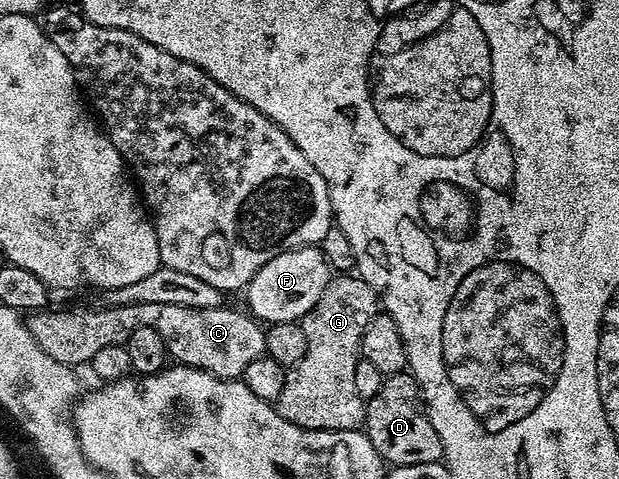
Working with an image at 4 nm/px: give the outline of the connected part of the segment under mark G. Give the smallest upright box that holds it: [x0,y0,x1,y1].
[277,275,381,429]

